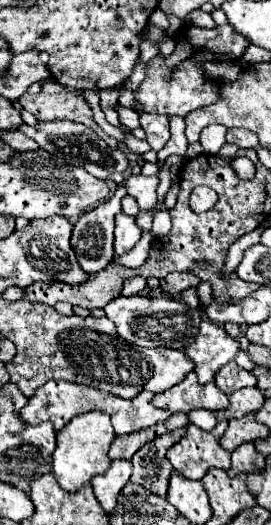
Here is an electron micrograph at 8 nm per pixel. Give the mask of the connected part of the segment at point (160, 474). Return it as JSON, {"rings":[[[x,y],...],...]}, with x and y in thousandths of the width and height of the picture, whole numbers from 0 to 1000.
{"rings":[[[686,811],[635,819],[620,827],[576,830],[546,846],[531,846],[494,869],[487,869],[487,918],[509,918],[561,937],[613,945],[620,910],[635,899],[635,884],[613,872],[613,861],[627,850],[649,846],[686,827]]]}

